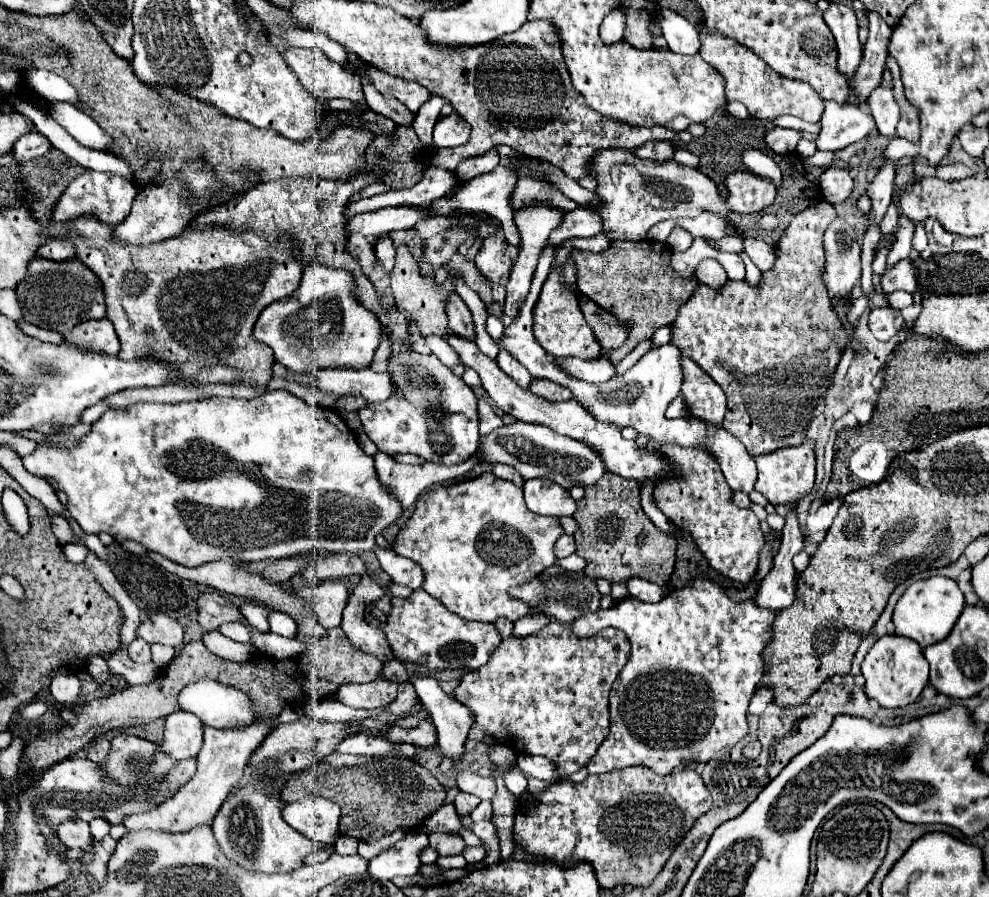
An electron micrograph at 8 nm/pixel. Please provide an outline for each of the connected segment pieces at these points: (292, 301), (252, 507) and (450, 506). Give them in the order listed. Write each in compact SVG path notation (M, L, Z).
M311 264L303 270L301 284L291 296L269 304L261 312L255 324L255 338L271 346L275 360L297 374L311 374L321 368L365 368L373 360L373 354L381 342L381 324L377 314L367 310L355 298L355 288L355 276L349 270Z
M273 390L267 392L255 400L243 400L243 398L201 398L195 402L175 402L175 404L155 404L155 402L137 402L129 408L115 408L107 410L97 422L93 422L91 432L79 442L77 448L67 450L59 446L39 444L37 450L23 458L25 468L45 480L57 482L57 488L67 494L67 512L79 522L79 526L85 532L99 534L107 532L117 542L133 540L143 544L147 550L153 550L181 566L197 568L207 562L215 562L221 558L235 558L243 562L259 562L267 558L291 558L311 552L329 552L329 554L361 554L361 552L373 552L375 536L383 532L389 524L393 524L401 514L403 508L393 496L389 496L381 484L377 482L373 458L367 456L361 446L357 444L355 434L343 426L343 418L335 418L335 410L331 408L315 408L307 404L305 400L289 394L287 390Z
M485 472L475 480L427 490L419 498L413 516L405 522L405 528L397 534L393 550L399 556L411 558L423 568L425 592L441 600L453 614L479 622L495 622L497 618L507 618L511 622L517 622L519 618L537 614L539 610L511 596L509 588L531 582L545 568L551 568L557 562L553 546L561 534L563 528L559 526L557 518L535 516L525 506L521 488L517 488L513 482L497 480L491 472Z

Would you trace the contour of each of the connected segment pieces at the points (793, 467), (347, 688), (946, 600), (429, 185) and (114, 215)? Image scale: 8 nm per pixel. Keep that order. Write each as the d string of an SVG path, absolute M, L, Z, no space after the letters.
M801 444L791 448L779 448L779 452L769 452L767 456L757 456L757 482L755 490L761 492L771 504L793 504L805 496L815 482L815 452L813 444Z
M377 678L367 684L343 684L337 690L337 700L351 708L383 708L397 696L397 684Z
M931 576L927 580L917 580L905 590L905 594L899 598L895 606L893 612L895 634L917 640L921 648L927 648L929 644L943 640L951 632L963 606L965 606L965 598L955 580L947 576Z
M429 166L423 172L423 178L413 188L391 190L391 192L377 194L365 200L347 202L347 210L355 216L355 214L369 212L369 210L379 210L383 206L395 206L395 204L429 204L435 198L447 196L447 192L455 188L455 184L457 180L453 172L441 170L437 166Z
M87 170L85 174L77 176L69 184L69 188L63 192L57 208L53 208L53 220L71 220L71 216L93 214L93 216L99 216L99 220L103 220L111 226L117 226L117 224L121 224L123 216L127 216L127 212L131 210L131 202L135 200L135 196L137 196L137 190L135 190L133 182L129 182L121 176Z

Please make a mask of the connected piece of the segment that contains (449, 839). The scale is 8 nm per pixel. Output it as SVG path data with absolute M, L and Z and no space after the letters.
M429 834L429 846L435 848L439 856L451 856L451 854L461 854L465 842L455 834Z

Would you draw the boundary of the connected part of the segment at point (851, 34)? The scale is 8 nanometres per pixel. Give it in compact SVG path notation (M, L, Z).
M831 4L825 14L823 14L827 26L831 28L835 40L837 40L837 50L839 50L839 60L837 60L837 70L845 80L851 84L861 58L863 58L863 46L857 38L857 18L851 6L845 4Z

